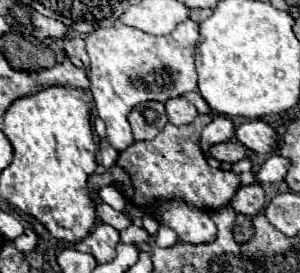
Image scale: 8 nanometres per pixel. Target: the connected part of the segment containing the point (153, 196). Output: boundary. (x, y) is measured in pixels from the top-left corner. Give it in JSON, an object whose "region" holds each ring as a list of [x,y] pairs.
{"region":[[[198,115],[192,123],[182,127],[168,123],[154,139],[136,141],[120,153],[116,165],[110,171],[106,171],[104,175],[90,175],[90,189],[98,191],[100,187],[114,181],[122,189],[124,197],[138,207],[150,205],[158,199],[182,199],[204,211],[226,207],[236,189],[240,187],[240,177],[232,171],[210,169],[204,153],[198,149],[198,133],[210,121],[210,115]]]}

